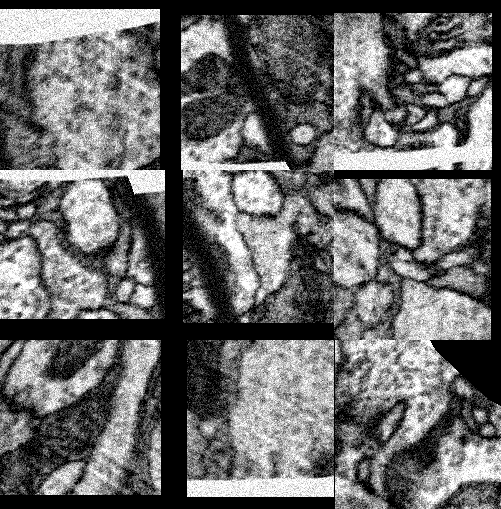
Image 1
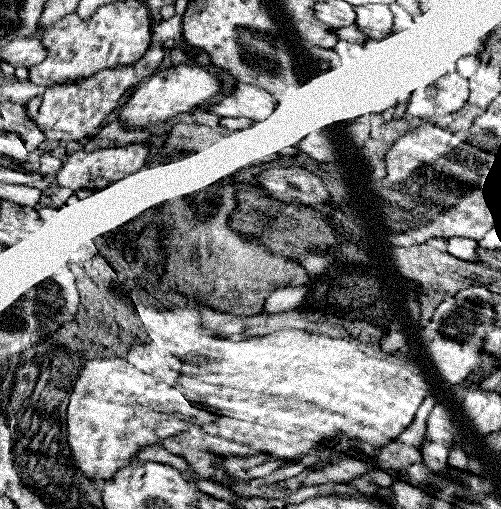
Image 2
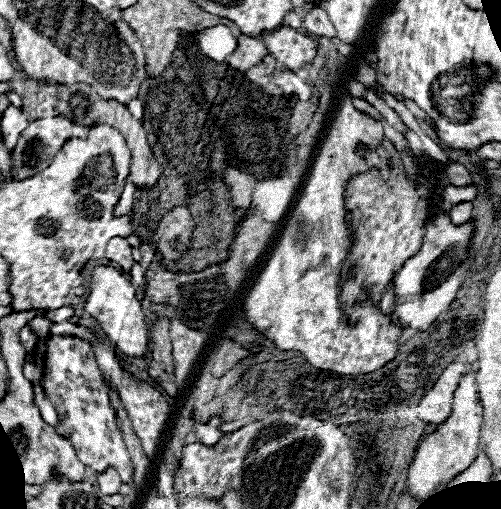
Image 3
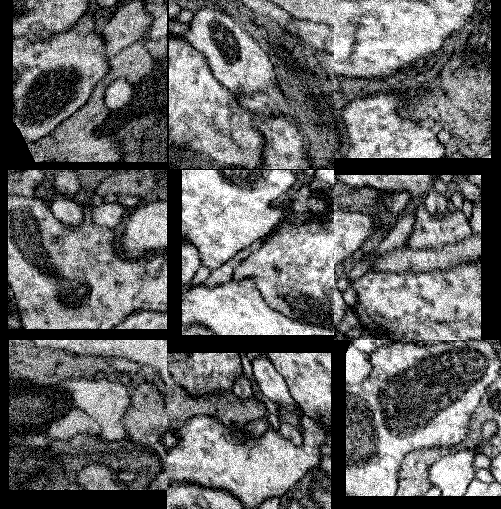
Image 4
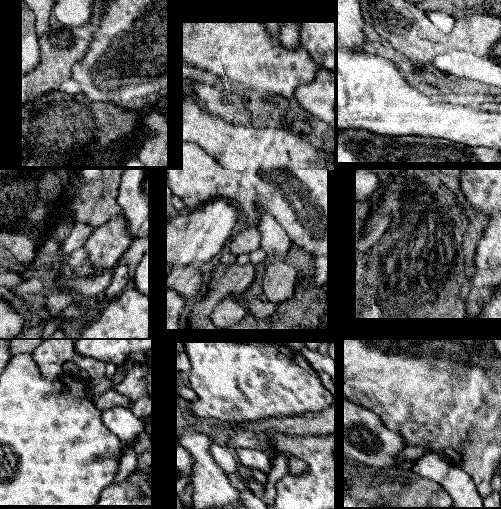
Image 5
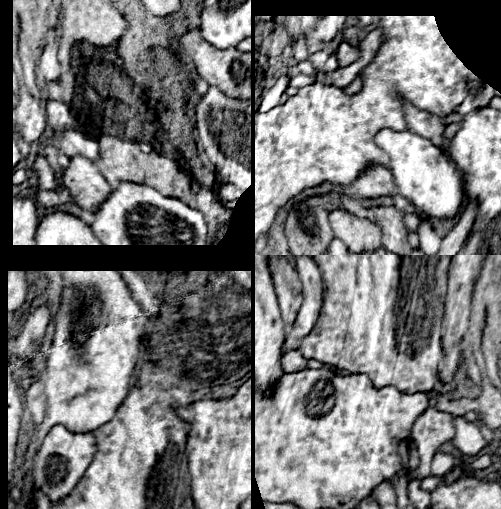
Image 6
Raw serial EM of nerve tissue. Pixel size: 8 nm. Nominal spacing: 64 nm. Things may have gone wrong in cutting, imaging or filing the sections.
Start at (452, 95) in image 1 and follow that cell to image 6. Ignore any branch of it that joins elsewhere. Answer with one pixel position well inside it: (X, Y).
(293, 361)

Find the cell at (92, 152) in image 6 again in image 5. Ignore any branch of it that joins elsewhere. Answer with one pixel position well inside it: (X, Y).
(81, 233)

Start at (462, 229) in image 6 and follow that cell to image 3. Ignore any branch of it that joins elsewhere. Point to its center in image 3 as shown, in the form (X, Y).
(124, 205)

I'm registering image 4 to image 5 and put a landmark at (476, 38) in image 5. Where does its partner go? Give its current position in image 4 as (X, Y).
(76, 427)

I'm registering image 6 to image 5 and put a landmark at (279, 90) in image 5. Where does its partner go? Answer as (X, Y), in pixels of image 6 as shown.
(55, 405)

